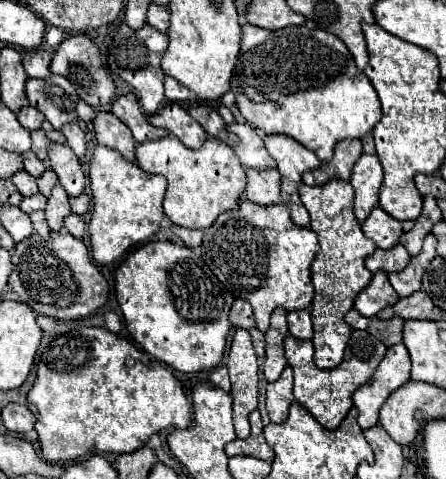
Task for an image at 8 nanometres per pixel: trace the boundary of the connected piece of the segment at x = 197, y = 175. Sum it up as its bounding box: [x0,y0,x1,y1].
[135,136,245,228]

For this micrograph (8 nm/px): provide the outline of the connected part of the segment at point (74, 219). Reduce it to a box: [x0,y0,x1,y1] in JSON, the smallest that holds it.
[65,214,85,238]

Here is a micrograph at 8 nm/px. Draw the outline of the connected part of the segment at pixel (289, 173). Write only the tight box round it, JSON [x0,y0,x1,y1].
[263,134,321,226]

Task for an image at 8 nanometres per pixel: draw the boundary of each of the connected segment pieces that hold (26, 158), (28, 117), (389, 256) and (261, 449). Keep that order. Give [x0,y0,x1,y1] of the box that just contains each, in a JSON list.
[[21,150,45,178],[17,106,45,130],[365,244,411,274],[225,410,273,462]]

